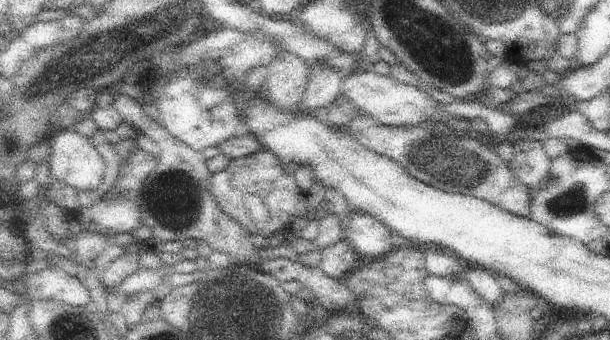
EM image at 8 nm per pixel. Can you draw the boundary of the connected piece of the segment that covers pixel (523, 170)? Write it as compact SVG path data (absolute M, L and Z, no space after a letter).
M529 138L512 141L514 157L508 163L509 167L529 190L542 189L552 179L552 163L547 157L540 141Z

